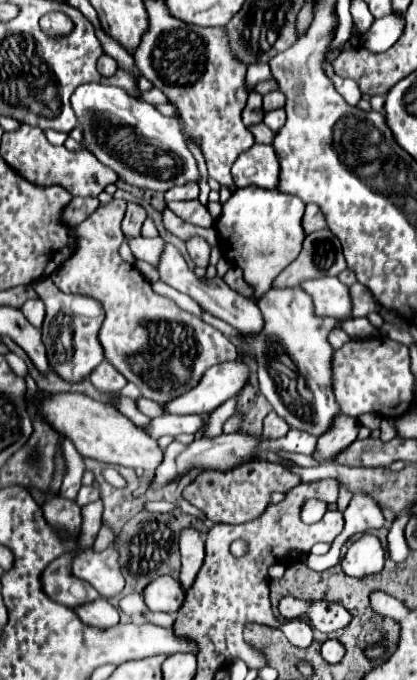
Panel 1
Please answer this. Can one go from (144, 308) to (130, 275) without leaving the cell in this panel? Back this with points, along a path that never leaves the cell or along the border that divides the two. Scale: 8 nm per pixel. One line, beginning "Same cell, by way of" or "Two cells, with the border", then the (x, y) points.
Same cell, by way of (139, 291)

